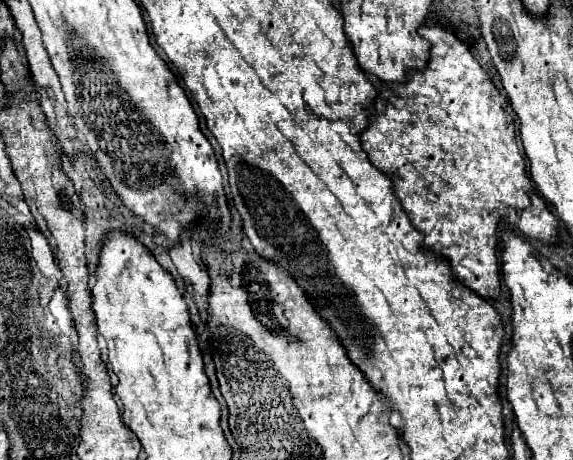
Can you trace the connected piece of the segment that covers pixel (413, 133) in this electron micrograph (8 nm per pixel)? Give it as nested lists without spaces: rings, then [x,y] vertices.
[[[421,26],[419,36],[427,38],[431,42],[431,56],[429,56],[425,68],[409,70],[407,80],[401,82],[401,84],[381,84],[381,90],[385,92],[385,100],[387,100],[385,114],[381,114],[377,110],[369,112],[369,124],[361,132],[361,144],[363,144],[363,150],[367,152],[371,164],[375,168],[383,170],[383,174],[391,176],[395,196],[401,200],[403,210],[407,212],[411,224],[425,236],[423,248],[433,252],[433,254],[437,254],[437,256],[443,256],[445,260],[449,260],[451,270],[455,272],[455,278],[461,284],[469,286],[473,292],[477,292],[483,298],[495,298],[495,296],[499,296],[499,290],[501,290],[499,288],[499,264],[497,264],[497,258],[495,258],[497,232],[499,232],[501,224],[507,224],[507,226],[515,228],[517,232],[521,232],[527,238],[539,238],[545,244],[555,244],[557,242],[557,218],[547,210],[545,200],[533,190],[533,184],[531,184],[531,180],[529,180],[529,176],[525,172],[525,160],[523,160],[523,156],[521,156],[521,152],[517,148],[517,138],[515,138],[515,118],[513,118],[511,110],[507,110],[507,98],[495,88],[495,84],[491,82],[487,72],[473,58],[468,45],[459,40],[459,38],[455,38],[453,34],[437,28],[437,26]]]

